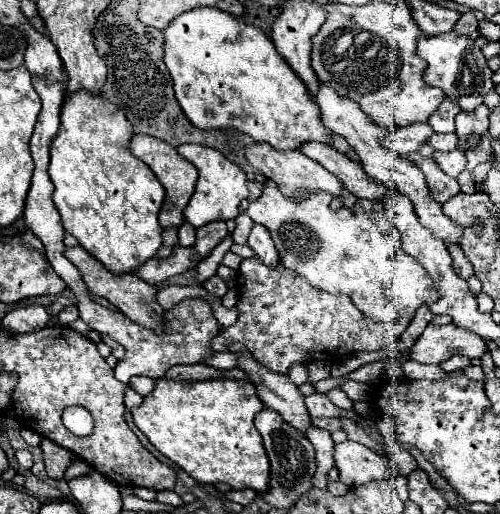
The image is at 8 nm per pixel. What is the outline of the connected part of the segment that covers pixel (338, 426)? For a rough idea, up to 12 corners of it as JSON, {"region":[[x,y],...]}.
{"region":[[340,418],[314,420],[312,426],[328,432],[342,430]]}

